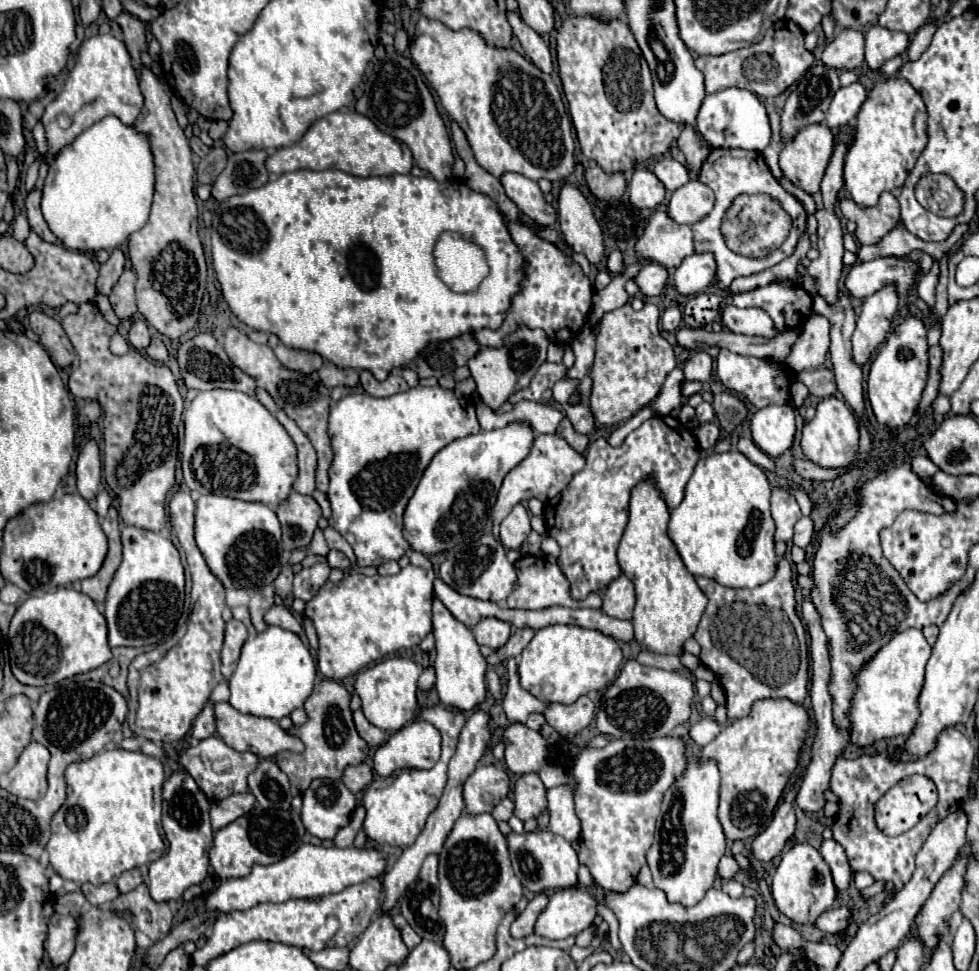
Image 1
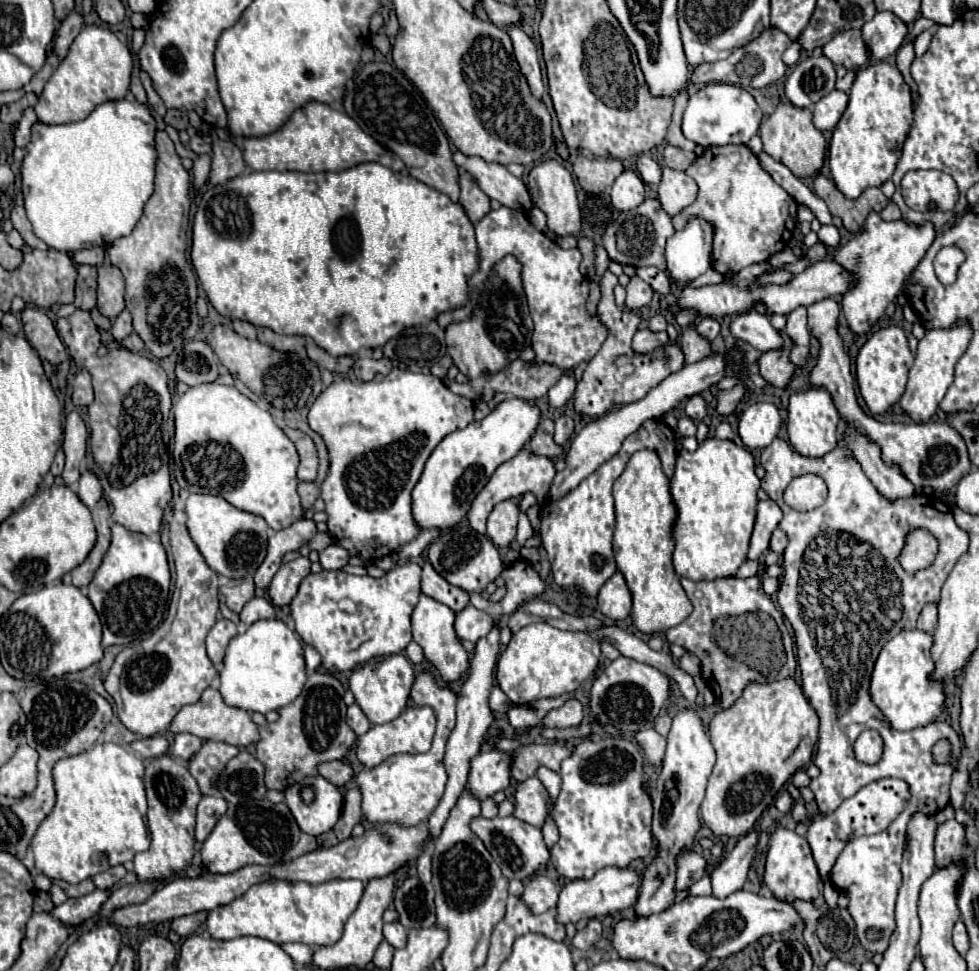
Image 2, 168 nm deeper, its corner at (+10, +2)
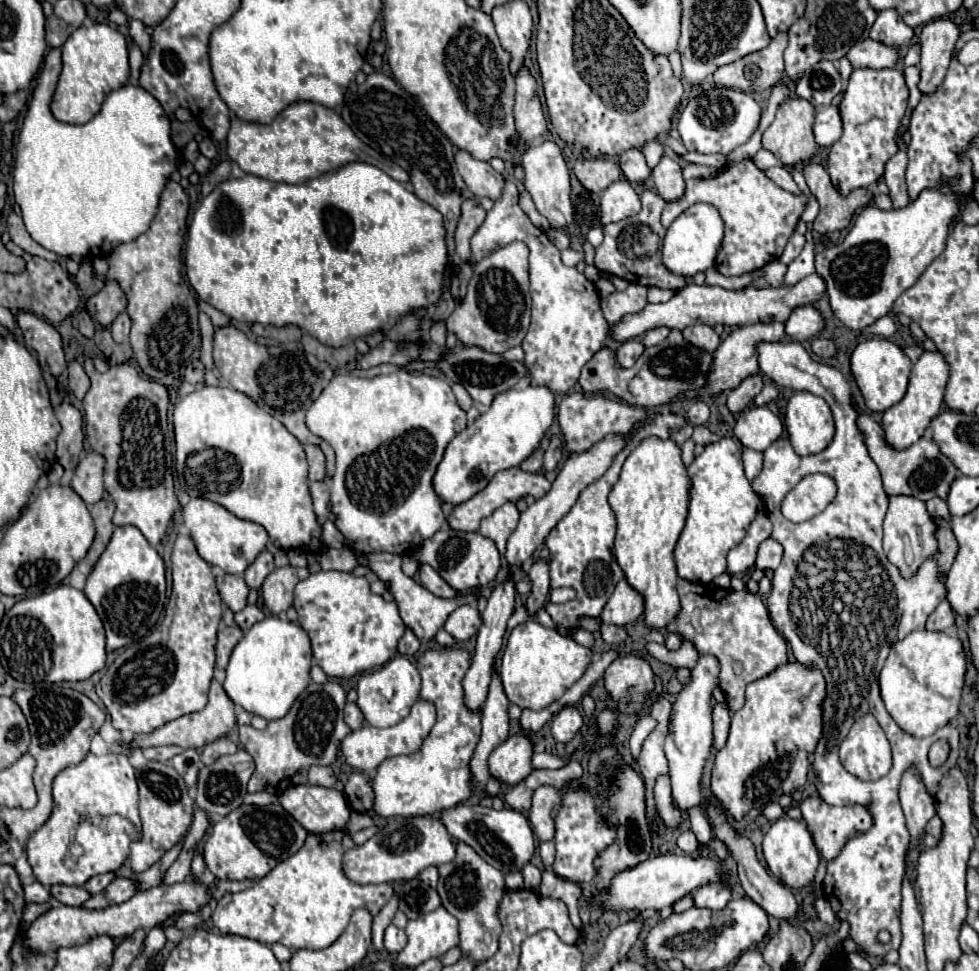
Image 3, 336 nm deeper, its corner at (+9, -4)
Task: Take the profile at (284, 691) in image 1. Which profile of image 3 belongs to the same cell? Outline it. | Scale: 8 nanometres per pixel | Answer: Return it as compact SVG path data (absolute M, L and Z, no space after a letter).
M269 616L249 628L239 644L233 648L227 664L227 678L223 688L227 696L243 710L263 716L283 718L303 688L309 684L311 644L307 632L295 622Z

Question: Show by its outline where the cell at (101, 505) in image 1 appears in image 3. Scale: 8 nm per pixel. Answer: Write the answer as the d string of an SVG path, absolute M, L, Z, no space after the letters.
M91 452L91 454L83 454L83 460L75 468L71 488L89 506L103 498L103 466L105 466L103 456Z

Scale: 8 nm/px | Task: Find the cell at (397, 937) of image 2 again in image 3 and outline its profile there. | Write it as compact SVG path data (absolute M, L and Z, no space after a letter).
M393 924L387 926L387 930L385 930L385 950L391 952L391 954L397 954L405 948L405 944L407 944L405 932L401 928L393 926Z

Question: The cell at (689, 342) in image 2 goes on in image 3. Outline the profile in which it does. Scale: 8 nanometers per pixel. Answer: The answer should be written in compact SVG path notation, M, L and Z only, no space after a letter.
M697 324L697 326L689 326L683 330L683 338L693 344L695 348L699 350L705 350L705 352L715 352L715 348L719 346L719 336L715 334L715 330L711 326L705 326L705 324Z

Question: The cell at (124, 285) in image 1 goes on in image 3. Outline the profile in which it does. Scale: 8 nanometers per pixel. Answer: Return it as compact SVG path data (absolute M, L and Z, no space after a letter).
M105 280L105 286L87 300L87 310L93 320L101 326L111 326L111 322L127 308L127 298L115 280Z

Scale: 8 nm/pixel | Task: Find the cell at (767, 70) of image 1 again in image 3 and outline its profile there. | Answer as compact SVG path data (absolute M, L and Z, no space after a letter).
M779 32L767 48L753 52L733 64L717 68L713 80L719 88L737 88L743 92L773 88L785 70L783 50L787 48L787 32Z

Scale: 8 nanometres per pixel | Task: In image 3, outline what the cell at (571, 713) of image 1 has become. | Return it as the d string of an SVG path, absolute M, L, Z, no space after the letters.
M565 706L551 720L551 734L557 742L569 742L583 726L583 716L575 706Z

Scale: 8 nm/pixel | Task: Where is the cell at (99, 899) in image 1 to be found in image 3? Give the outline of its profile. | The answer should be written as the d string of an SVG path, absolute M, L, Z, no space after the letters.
M51 886L51 896L67 906L81 906L91 894L81 886Z

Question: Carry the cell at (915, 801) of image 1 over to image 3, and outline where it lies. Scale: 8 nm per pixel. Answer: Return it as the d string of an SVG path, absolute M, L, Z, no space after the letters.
M807 798L801 802L801 814L807 824L807 830L813 836L813 842L819 850L819 856L827 862L831 862L851 838L857 838L865 834L873 826L873 814L869 812L869 806L831 806L819 798Z

